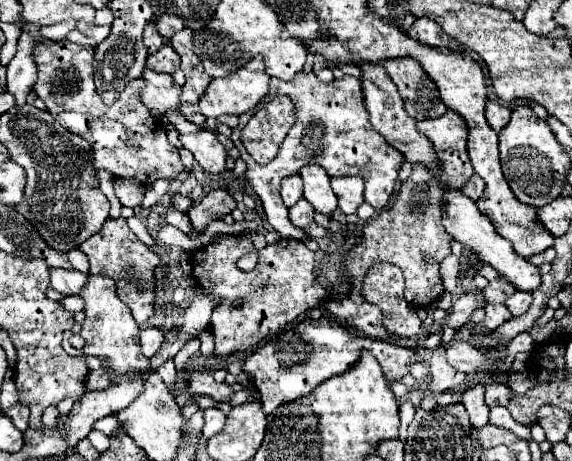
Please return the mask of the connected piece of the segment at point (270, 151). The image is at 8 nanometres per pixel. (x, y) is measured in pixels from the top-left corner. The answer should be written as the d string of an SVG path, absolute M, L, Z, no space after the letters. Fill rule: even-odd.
M274 96L266 106L262 106L241 132L241 140L246 149L262 149L260 164L266 165L278 154L282 138L286 138L296 114L290 98Z

